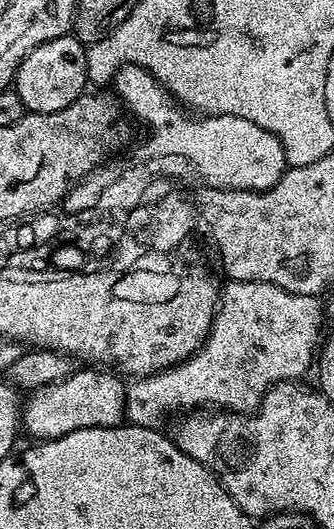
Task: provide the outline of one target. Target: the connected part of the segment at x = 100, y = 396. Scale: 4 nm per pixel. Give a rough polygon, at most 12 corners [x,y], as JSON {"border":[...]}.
{"border":[[74,371],[26,397],[35,442],[118,428],[127,384],[114,371]]}

